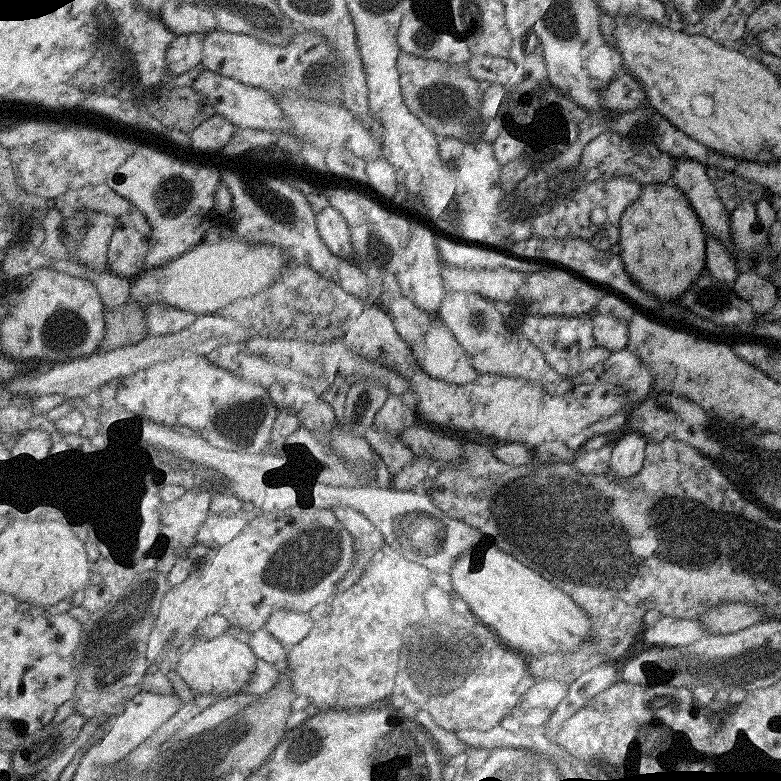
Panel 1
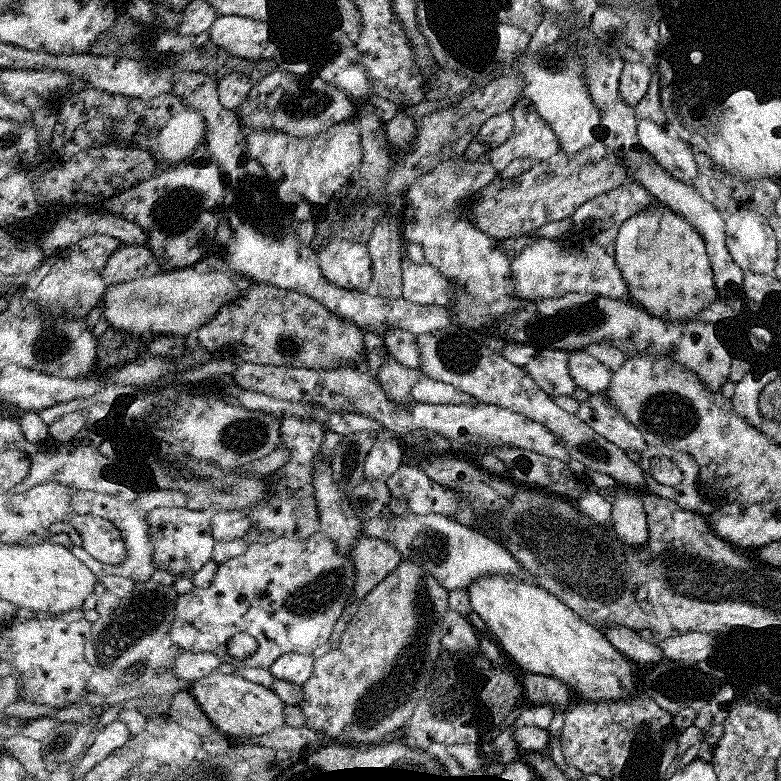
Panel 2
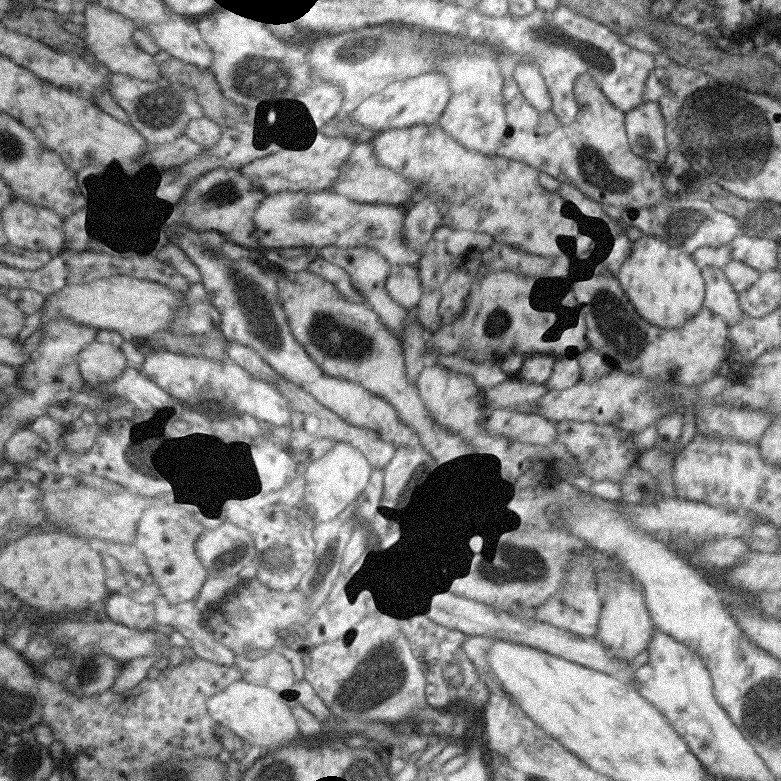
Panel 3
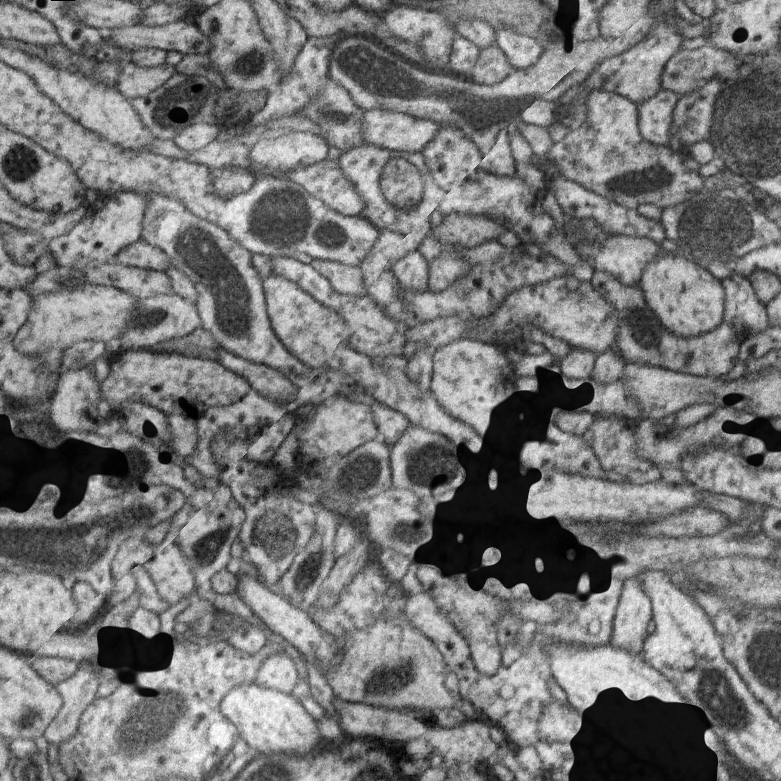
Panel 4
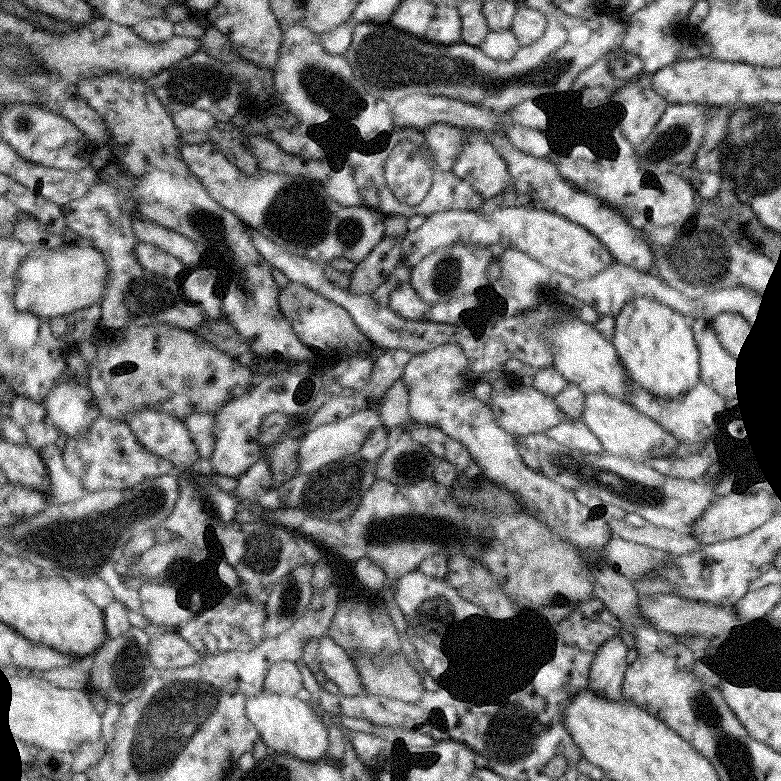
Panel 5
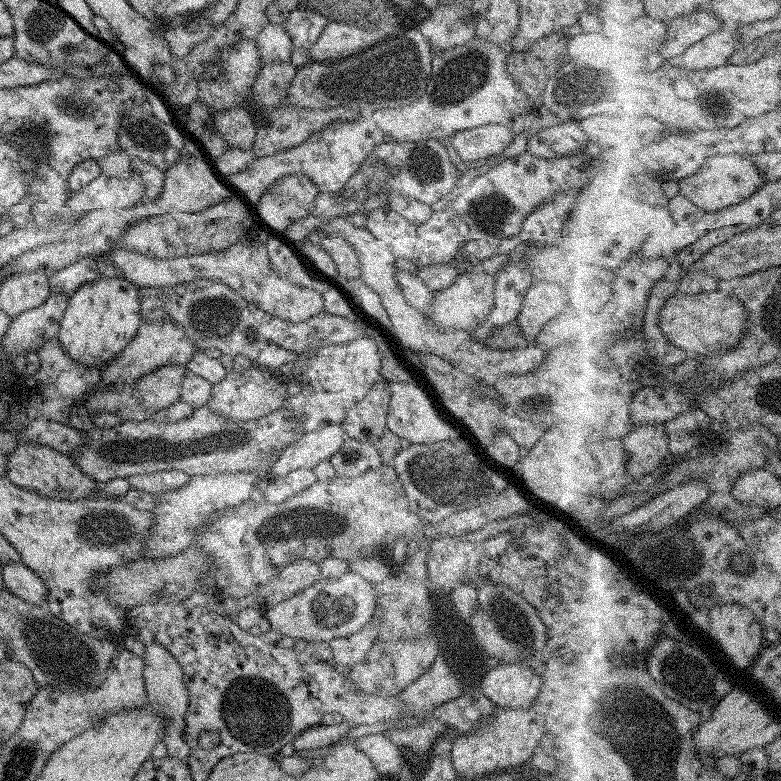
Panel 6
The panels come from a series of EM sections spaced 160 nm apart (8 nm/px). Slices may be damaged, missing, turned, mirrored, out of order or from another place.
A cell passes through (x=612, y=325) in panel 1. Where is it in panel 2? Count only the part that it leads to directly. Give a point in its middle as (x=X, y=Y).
(x=593, y=376)

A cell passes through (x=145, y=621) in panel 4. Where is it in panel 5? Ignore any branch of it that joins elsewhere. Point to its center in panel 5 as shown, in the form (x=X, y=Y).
(x=169, y=650)

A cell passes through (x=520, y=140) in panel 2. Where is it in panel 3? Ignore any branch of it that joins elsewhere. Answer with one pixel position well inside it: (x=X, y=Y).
(x=533, y=84)

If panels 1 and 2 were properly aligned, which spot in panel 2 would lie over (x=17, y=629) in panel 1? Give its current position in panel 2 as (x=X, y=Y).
(x=31, y=621)

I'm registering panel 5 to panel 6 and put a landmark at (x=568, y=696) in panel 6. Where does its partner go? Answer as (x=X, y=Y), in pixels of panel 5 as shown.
(x=236, y=697)

